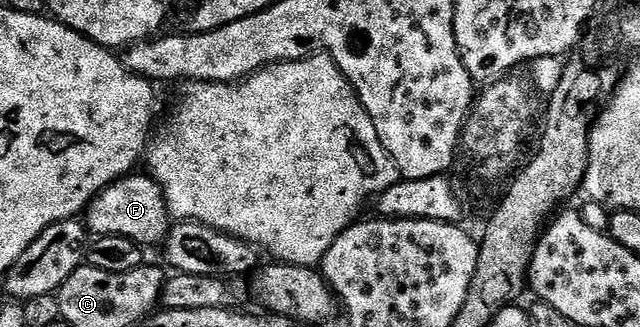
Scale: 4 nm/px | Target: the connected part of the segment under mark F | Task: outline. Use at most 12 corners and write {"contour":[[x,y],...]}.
{"contour":[[132,172],[85,211],[92,235],[158,247],[173,225],[163,189]]}

